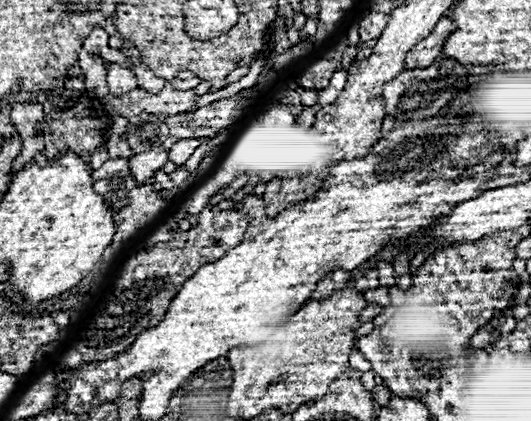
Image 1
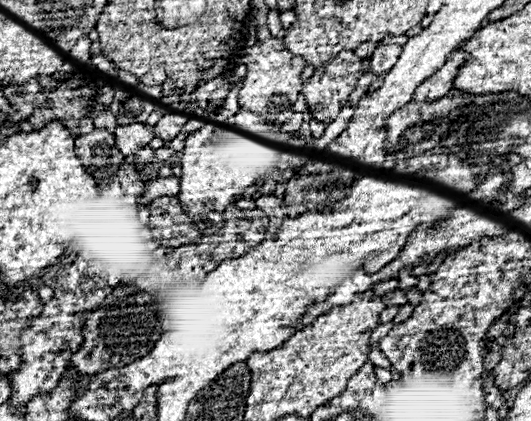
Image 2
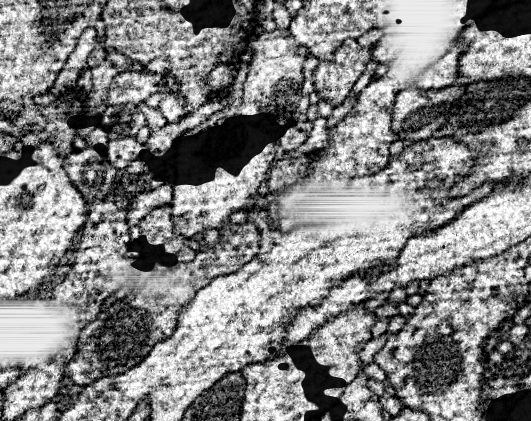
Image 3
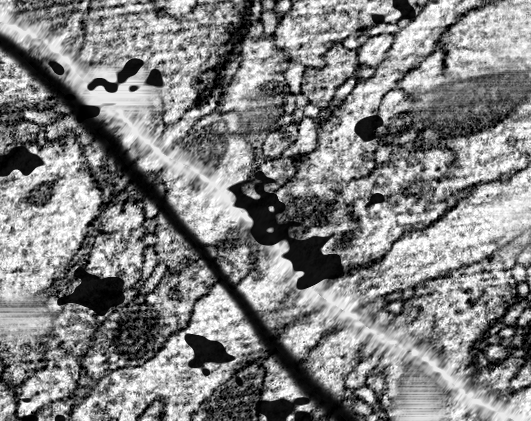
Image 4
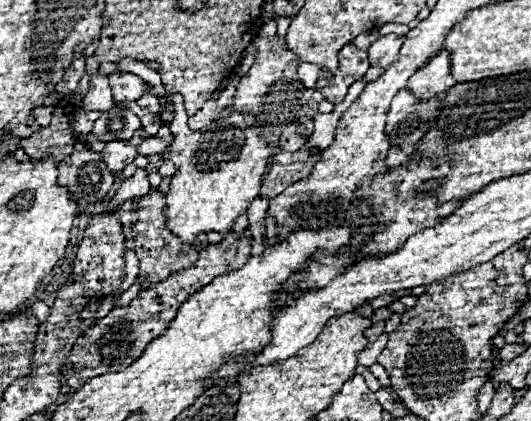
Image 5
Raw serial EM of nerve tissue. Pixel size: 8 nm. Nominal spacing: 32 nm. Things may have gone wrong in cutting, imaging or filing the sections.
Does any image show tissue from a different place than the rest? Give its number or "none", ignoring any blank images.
none

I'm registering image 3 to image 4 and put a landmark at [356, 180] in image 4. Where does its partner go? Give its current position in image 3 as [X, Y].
[369, 177]

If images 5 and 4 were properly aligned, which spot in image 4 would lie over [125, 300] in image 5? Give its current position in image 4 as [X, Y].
[140, 295]

